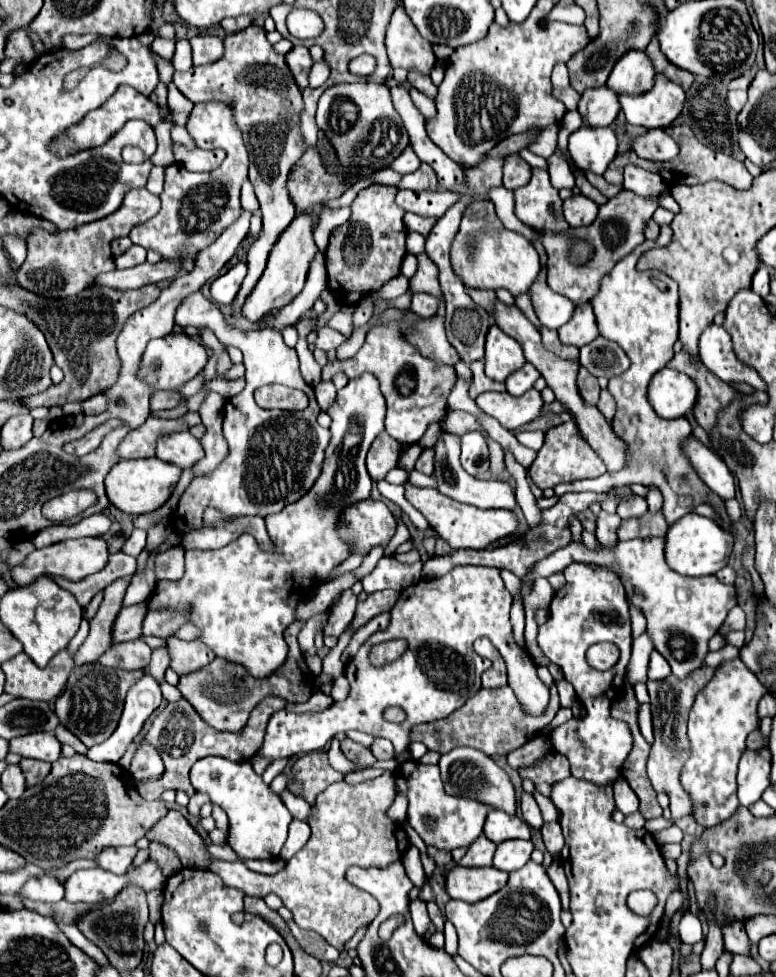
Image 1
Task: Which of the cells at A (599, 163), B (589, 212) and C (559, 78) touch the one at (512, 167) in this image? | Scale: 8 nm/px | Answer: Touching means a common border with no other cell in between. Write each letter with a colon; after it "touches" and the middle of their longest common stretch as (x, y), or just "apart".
A: apart
B: apart
C: apart

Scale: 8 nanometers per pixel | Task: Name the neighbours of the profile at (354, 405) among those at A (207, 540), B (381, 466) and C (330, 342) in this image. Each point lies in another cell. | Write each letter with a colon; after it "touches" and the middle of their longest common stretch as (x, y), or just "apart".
A: touches (238, 537)
B: touches (366, 455)
C: apart

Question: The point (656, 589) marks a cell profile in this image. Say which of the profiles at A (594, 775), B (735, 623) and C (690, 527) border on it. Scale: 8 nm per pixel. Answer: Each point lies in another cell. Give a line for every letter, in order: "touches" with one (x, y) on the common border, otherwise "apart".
A: touches (619, 579)
B: touches (726, 617)
C: touches (677, 572)

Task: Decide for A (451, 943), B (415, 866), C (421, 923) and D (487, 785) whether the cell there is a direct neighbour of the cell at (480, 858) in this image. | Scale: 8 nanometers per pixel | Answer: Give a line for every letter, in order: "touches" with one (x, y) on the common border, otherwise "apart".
A: apart
B: apart
C: apart
D: apart

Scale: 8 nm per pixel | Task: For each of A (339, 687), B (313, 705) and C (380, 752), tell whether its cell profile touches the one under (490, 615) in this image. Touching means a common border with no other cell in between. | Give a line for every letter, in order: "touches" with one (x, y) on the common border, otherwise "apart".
A: touches (348, 692)
B: touches (309, 711)
C: touches (389, 741)

